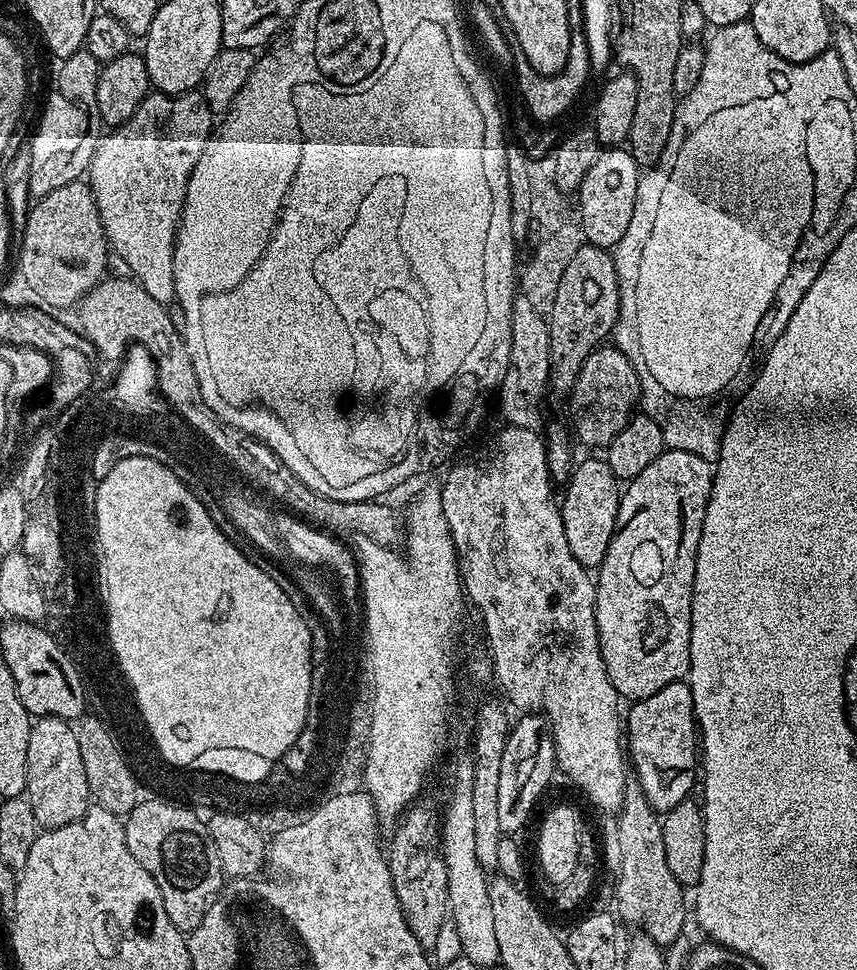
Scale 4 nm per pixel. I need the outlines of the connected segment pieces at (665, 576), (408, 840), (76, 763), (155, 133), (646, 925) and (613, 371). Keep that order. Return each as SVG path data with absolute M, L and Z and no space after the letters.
M668 448L642 474L627 481L626 487L620 494L618 518L616 519L616 532L610 538L610 546L606 550L606 558L602 558L598 571L595 573L596 581L596 625L598 638L602 650L602 662L606 662L606 674L610 674L610 682L614 690L628 702L645 700L650 694L658 694L662 686L670 686L675 680L684 680L688 675L690 666L690 610L692 609L692 587L696 573L696 555L698 542L702 538L702 522L706 518L706 506L710 502L712 489L712 474L714 464L711 459L703 460L701 453L686 448Z
M428 806L409 807L399 819L400 823L386 852L388 869L399 904L411 932L426 950L433 949L436 938L447 924L448 910L448 864L439 847L441 834L439 815Z
M42 716L32 721L30 742L26 746L28 786L26 798L38 818L41 829L66 826L88 813L90 793L78 750L76 729L69 721L57 716Z
M193 90L181 96L168 96L164 92L149 91L144 101L124 124L113 127L109 134L101 135L100 145L86 173L86 183L92 189L96 209L108 239L108 247L130 265L131 279L160 304L176 299L174 290L174 246L176 229L180 226L180 211L184 205L186 186L190 174L202 158L202 150L214 132L214 114L203 95Z
M628 790L615 820L616 848L620 851L620 881L616 884L615 911L623 923L625 920L633 924L655 944L669 946L679 938L684 928L685 889L670 874L670 866L666 863L661 817L656 809L648 805L643 792Z
M601 346L593 350L586 358L574 386L570 390L572 396L572 424L574 436L577 441L580 440L588 448L607 449L609 442L626 426L634 415L634 409L640 400L640 379L636 373L636 366L632 359L626 354L622 354L615 346Z

